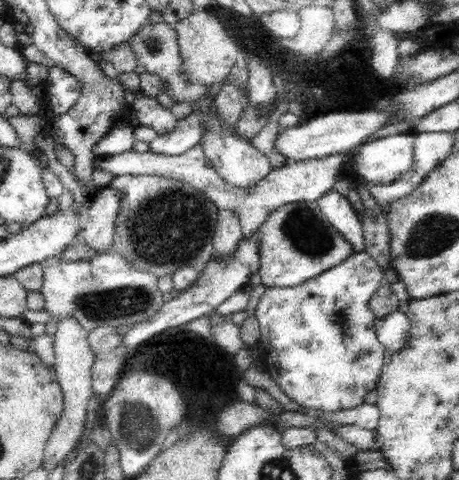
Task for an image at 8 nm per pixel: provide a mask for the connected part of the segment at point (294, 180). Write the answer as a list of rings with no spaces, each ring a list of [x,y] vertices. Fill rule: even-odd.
[[[200,142],[182,155],[160,155],[149,151],[134,152],[134,150],[128,149],[128,151],[118,155],[96,157],[92,169],[104,169],[104,171],[112,172],[115,176],[150,174],[187,181],[194,189],[202,191],[212,206],[216,206],[219,210],[236,211],[241,223],[242,238],[243,240],[250,240],[254,231],[262,225],[270,213],[282,205],[294,201],[314,201],[330,191],[337,177],[342,174],[345,163],[349,161],[358,147],[356,145],[350,151],[342,151],[342,153],[318,159],[306,159],[304,161],[289,159],[286,165],[281,168],[274,168],[264,179],[260,179],[256,185],[250,185],[250,187],[232,187],[220,177],[220,174],[213,167],[206,166],[202,153],[203,147]]]

